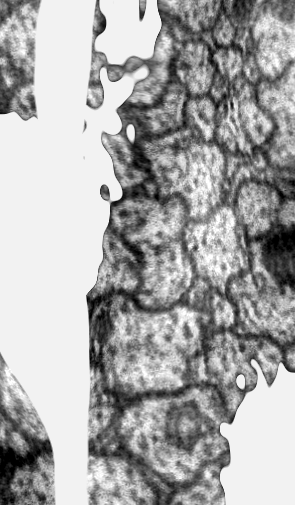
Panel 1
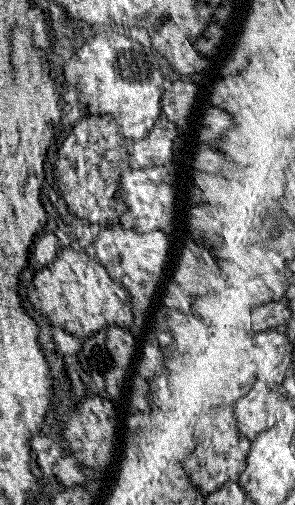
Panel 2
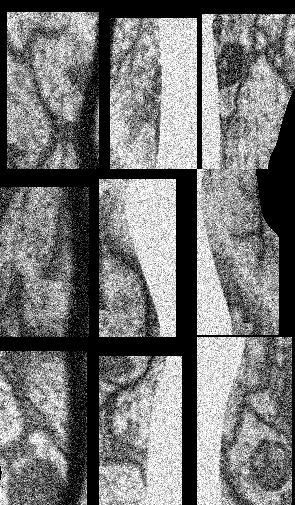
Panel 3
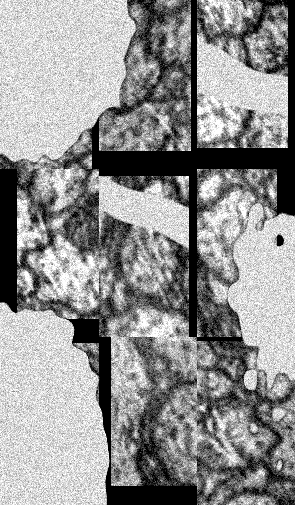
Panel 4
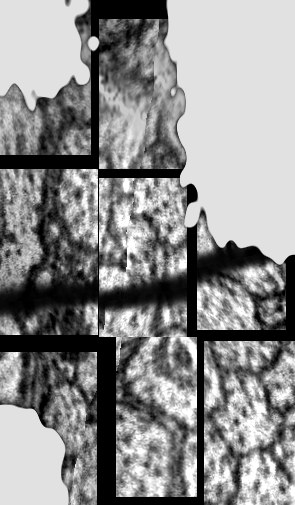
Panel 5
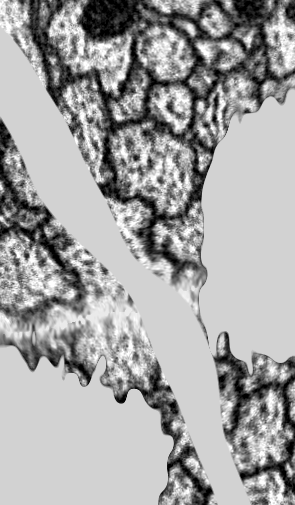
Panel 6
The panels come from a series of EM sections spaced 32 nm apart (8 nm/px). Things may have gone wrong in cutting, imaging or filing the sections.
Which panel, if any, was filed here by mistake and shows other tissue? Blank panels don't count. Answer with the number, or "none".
3

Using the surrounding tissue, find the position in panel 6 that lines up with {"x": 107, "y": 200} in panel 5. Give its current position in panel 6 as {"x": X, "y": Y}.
{"x": 101, "y": 130}

